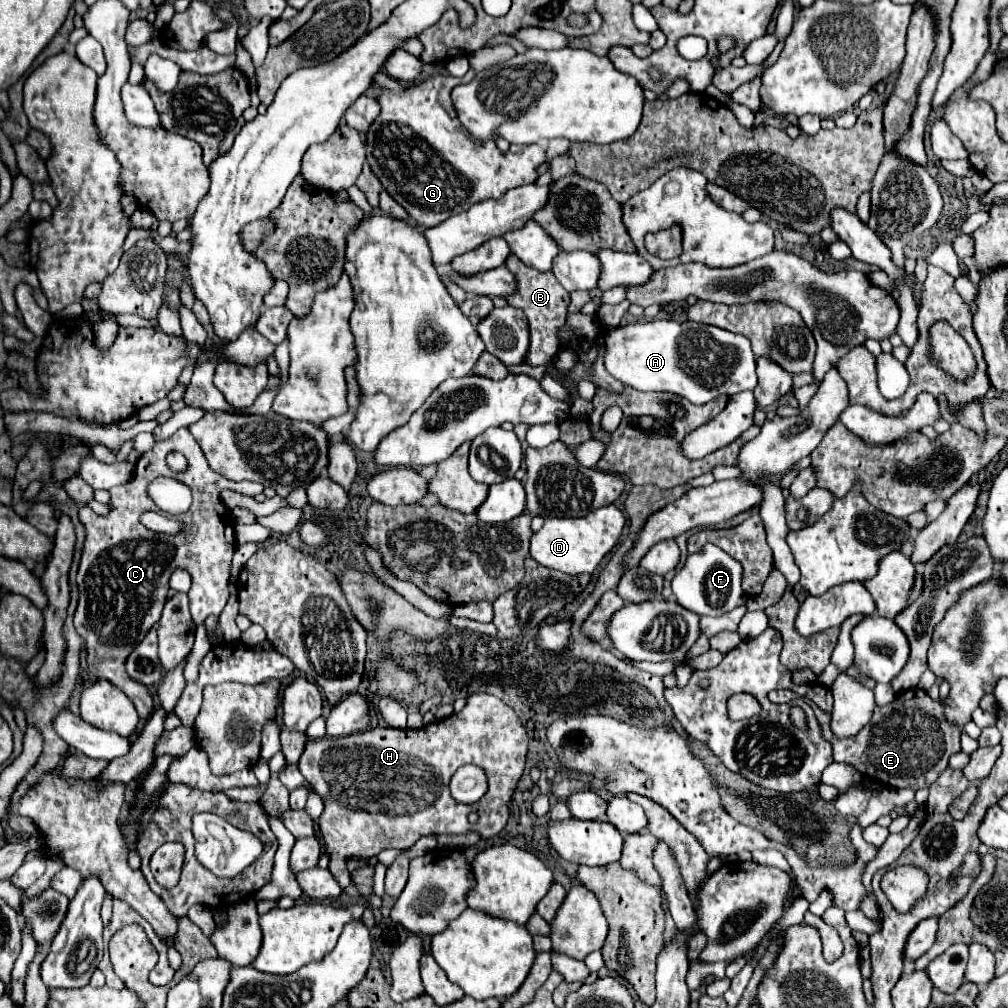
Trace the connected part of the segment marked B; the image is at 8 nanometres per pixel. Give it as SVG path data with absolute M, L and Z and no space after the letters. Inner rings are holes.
M513 254L507 258L505 266L511 268L511 272L517 278L517 292L507 302L513 308L521 308L529 320L531 348L529 348L525 364L529 364L529 366L551 364L555 360L555 354L559 352L559 330L566 323L570 303L569 293L558 282L554 274L539 272L539 270L528 267L519 258L515 258Z

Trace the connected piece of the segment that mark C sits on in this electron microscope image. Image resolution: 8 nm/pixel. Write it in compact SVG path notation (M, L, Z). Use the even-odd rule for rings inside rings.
M179 428L171 438L157 442L153 450L137 460L131 482L109 492L109 516L97 516L89 506L79 508L79 520L85 526L85 544L77 572L79 604L73 624L85 642L89 672L97 678L107 678L121 688L131 698L141 718L151 714L153 698L143 684L129 678L125 672L125 658L159 620L169 590L169 574L179 566L191 572L193 586L189 590L189 604L195 626L203 624L207 616L219 616L229 600L229 564L237 542L233 536L231 512L219 502L219 492L225 488L251 498L263 492L263 484L233 482L217 476L217 472L209 468L209 462L193 434L187 428ZM169 452L181 452L187 458L189 468L185 472L173 472L165 460ZM157 476L181 478L185 484L195 484L191 508L177 516L187 528L177 536L155 534L139 522L143 510L157 510L147 494L147 486Z

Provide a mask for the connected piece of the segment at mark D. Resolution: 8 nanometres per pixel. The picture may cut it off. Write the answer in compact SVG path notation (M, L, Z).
M609 504L583 518L547 518L543 528L531 536L531 558L565 574L591 574L603 556L615 546L625 526L623 512Z

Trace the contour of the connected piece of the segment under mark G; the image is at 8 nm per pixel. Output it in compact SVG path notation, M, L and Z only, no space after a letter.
M473 70L463 78L437 74L401 92L381 88L377 96L381 112L367 132L367 162L383 188L423 228L469 210L475 202L501 198L515 186L533 184L537 166L545 162L545 150L537 144L519 154L501 152L495 142L479 142L461 128L449 94L457 84L471 82L473 76Z

